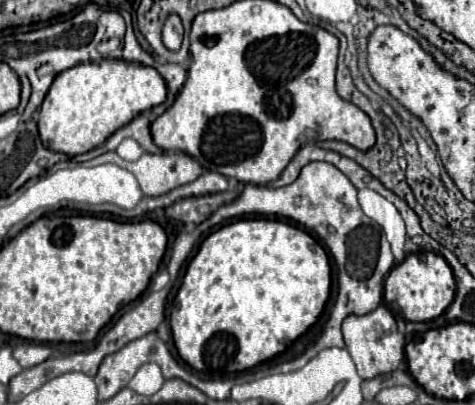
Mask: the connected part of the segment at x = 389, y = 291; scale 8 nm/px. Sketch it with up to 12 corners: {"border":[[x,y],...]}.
{"border":[[434,251],[390,271],[384,301],[432,321],[454,301],[454,275]]}

